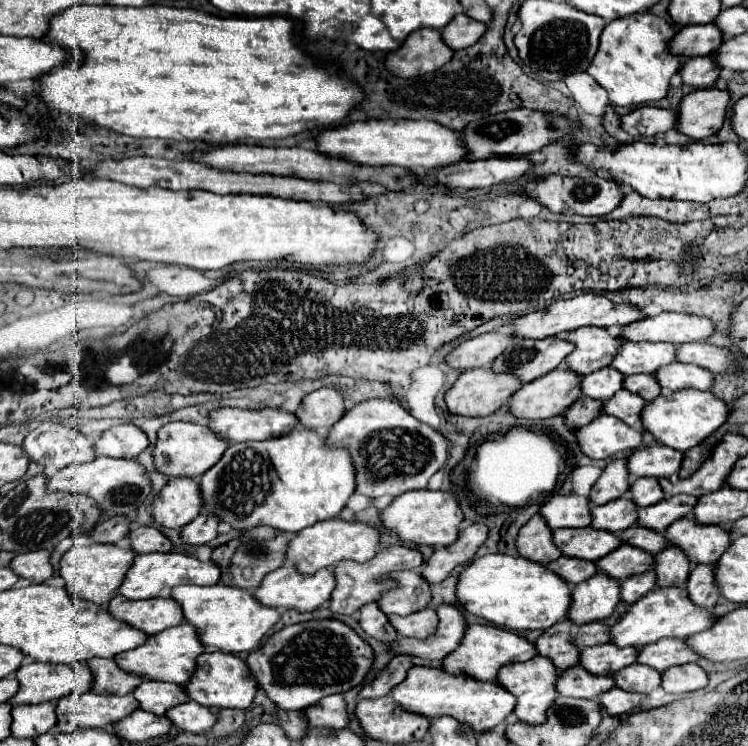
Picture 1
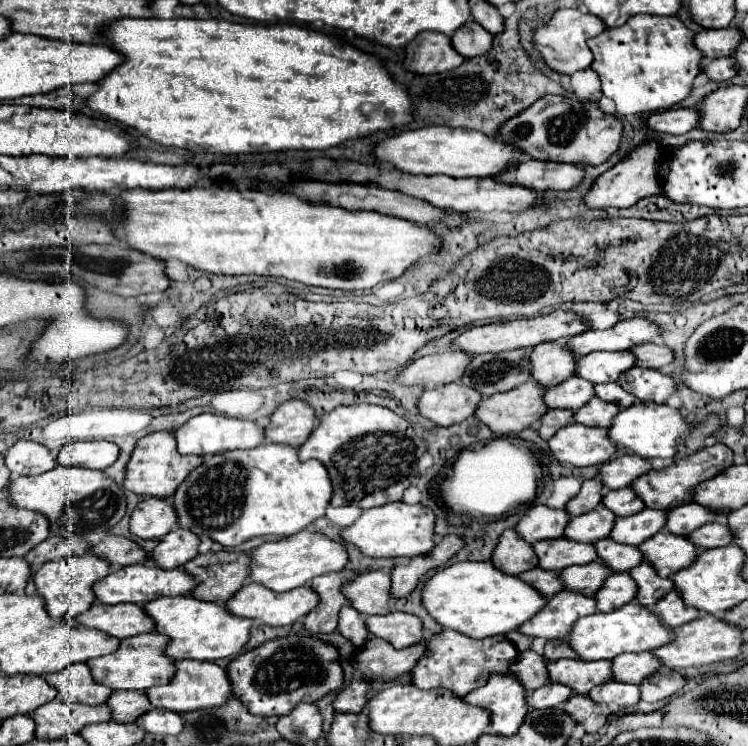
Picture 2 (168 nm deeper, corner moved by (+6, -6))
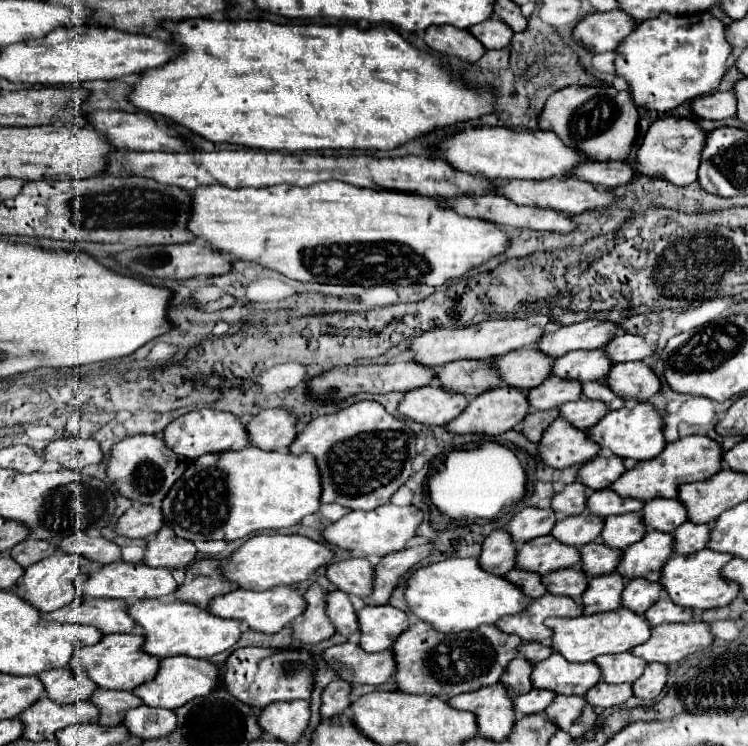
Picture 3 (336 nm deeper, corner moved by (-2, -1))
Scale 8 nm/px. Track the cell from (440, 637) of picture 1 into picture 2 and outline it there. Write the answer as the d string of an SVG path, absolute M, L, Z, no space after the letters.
M370 637L354 653L352 663L366 681L394 681L396 677L412 671L416 661L424 655L424 649L424 641L398 651L388 641Z

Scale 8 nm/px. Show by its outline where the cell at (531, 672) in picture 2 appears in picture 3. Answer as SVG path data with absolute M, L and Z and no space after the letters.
M518 656L508 664L508 670L502 674L500 682L506 684L508 694L512 698L530 690L530 686L532 686L532 682L530 682L532 670L534 670L534 664L528 662L524 656Z

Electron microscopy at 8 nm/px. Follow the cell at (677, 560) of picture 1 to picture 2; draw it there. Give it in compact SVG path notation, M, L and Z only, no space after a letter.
M640 563L630 571L630 577L636 581L638 591L634 601L642 607L652 607L658 599L662 599L668 591L672 591L672 579L662 579L648 563Z

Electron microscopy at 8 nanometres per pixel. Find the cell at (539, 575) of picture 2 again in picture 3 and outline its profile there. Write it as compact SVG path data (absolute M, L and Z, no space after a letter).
M518 568L518 570L512 570L512 574L506 574L504 578L510 582L520 582L520 586L524 586L524 592L530 594L530 598L540 598L548 592L546 586L542 584L540 574L536 574L536 572L528 572L528 570Z

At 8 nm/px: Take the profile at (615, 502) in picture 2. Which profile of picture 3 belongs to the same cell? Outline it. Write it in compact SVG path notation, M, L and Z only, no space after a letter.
M594 490L588 496L588 508L594 514L600 514L602 518L612 514L628 514L628 512L642 512L644 502L638 498L622 498L614 490Z

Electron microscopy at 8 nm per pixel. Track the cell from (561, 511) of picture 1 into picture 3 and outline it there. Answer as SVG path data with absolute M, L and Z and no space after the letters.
M522 508L506 526L506 530L512 534L516 544L528 542L538 536L546 536L552 532L552 526L556 524L556 512L552 508Z

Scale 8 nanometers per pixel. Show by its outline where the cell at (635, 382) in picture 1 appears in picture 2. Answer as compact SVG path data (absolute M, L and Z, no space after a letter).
M604 383L604 385L594 385L594 391L596 391L596 397L602 399L602 401L610 401L610 403L616 403L620 409L626 409L630 407L636 399L632 395L628 395L618 383Z

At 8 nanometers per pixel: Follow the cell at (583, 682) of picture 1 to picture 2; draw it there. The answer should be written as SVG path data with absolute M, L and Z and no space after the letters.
M546 683L544 687L528 695L528 707L534 707L534 709L560 707L568 697L572 697L572 689L558 683Z

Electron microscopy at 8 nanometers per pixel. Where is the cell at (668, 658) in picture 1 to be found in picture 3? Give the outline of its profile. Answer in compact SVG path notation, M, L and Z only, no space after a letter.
M606 654L604 658L596 658L596 664L602 668L602 680L610 684L634 682L644 674L646 662L644 658L628 654Z

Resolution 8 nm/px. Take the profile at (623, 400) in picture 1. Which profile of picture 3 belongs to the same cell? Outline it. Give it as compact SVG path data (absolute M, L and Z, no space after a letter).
M584 396L576 402L566 402L564 406L560 406L560 416L582 430L596 426L604 418L606 412L608 412L608 408L604 402L588 400Z

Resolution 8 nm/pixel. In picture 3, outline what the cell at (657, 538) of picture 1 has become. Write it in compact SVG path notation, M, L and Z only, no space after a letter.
M600 540L582 546L580 554L582 554L582 570L588 572L588 576L610 574L618 568L622 560L622 550L614 550Z

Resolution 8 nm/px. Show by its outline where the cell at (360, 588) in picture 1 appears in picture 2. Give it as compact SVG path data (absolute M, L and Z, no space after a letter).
M340 571L320 575L310 581L310 587L320 597L320 601L304 619L306 631L310 631L312 635L320 635L320 633L332 633L336 629L340 607L348 603L348 599L344 599L344 595L340 593L340 587L354 575L356 575L354 571Z

